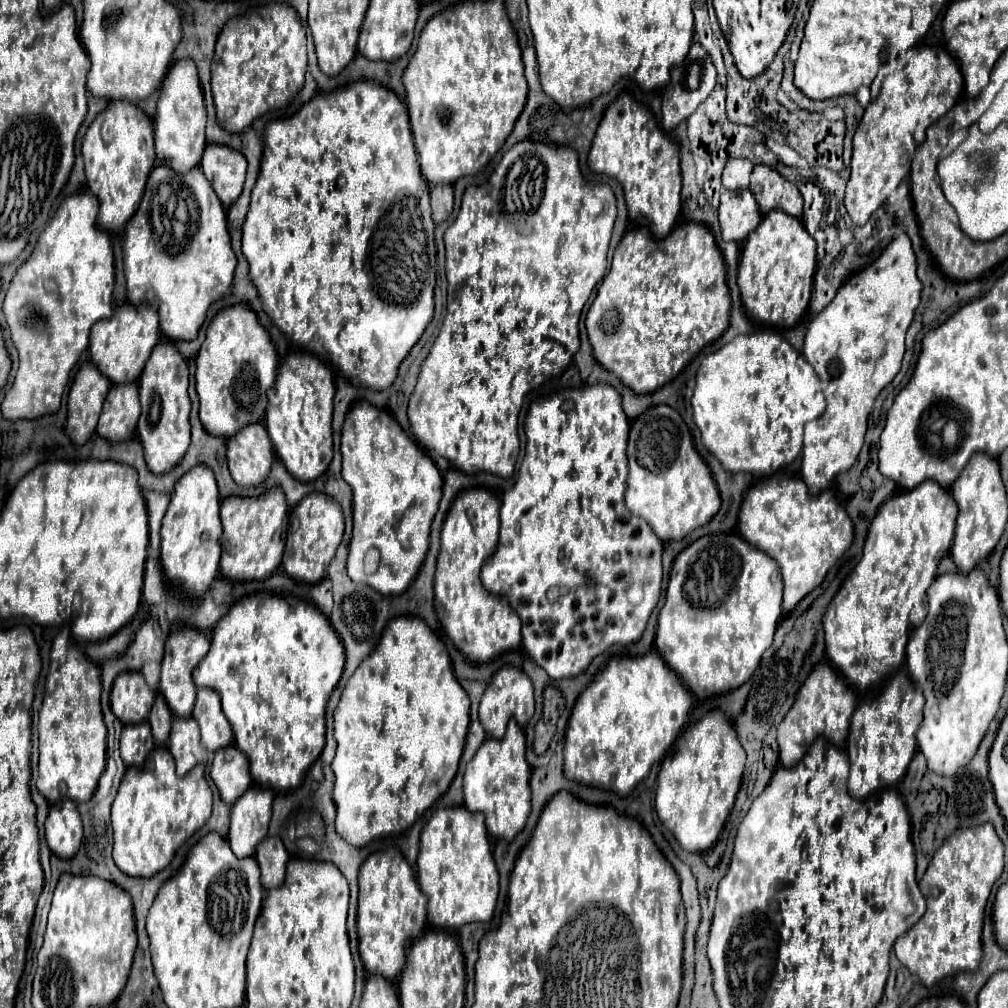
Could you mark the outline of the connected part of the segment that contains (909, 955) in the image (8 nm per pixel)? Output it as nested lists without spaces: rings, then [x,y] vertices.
[[[991,823],[955,831],[933,855],[933,861],[919,883],[927,901],[925,915],[915,923],[915,927],[899,935],[893,945],[897,959],[913,975],[917,975],[925,987],[935,985],[945,975],[977,969],[983,957],[983,909],[991,895],[993,883],[1001,873],[1003,841],[997,837]]]

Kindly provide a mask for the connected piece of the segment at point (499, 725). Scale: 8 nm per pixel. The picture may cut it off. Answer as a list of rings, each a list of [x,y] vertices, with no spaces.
[[[507,665],[507,667],[499,669],[493,675],[491,683],[487,685],[483,699],[481,699],[481,705],[479,705],[479,719],[481,719],[481,725],[485,727],[489,737],[501,739],[509,717],[515,717],[515,721],[523,727],[531,719],[533,711],[535,711],[535,695],[533,695],[533,685],[531,685],[529,677],[521,669]]]

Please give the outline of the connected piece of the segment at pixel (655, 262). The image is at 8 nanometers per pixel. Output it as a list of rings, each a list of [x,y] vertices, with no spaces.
[[[681,223],[665,239],[655,239],[647,227],[633,227],[625,233],[615,249],[611,271],[599,285],[597,297],[587,311],[585,327],[591,347],[595,345],[595,359],[611,373],[615,373],[637,395],[653,393],[683,367],[687,367],[699,351],[719,339],[729,327],[729,289],[725,279],[725,259],[711,235],[701,223]]]

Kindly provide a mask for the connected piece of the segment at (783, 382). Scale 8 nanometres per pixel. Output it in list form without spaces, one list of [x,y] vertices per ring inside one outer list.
[[[761,331],[739,335],[701,361],[691,405],[703,445],[727,471],[773,475],[779,467],[793,463],[799,455],[803,445],[803,427],[807,421],[817,419],[825,411],[825,395],[817,375],[811,371],[811,367],[807,367],[801,353],[797,353],[777,333]]]

